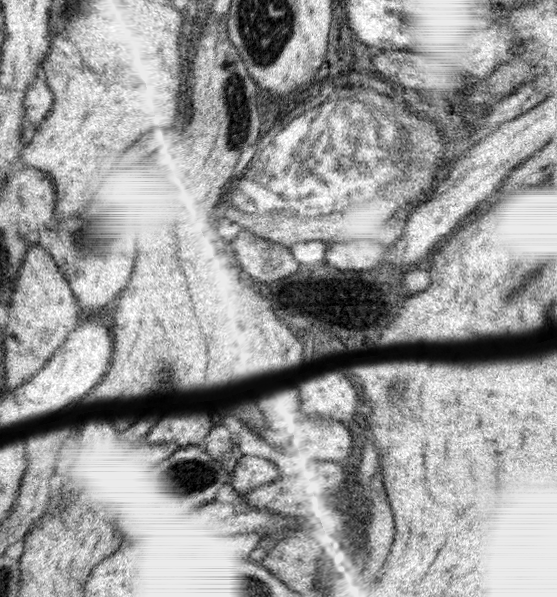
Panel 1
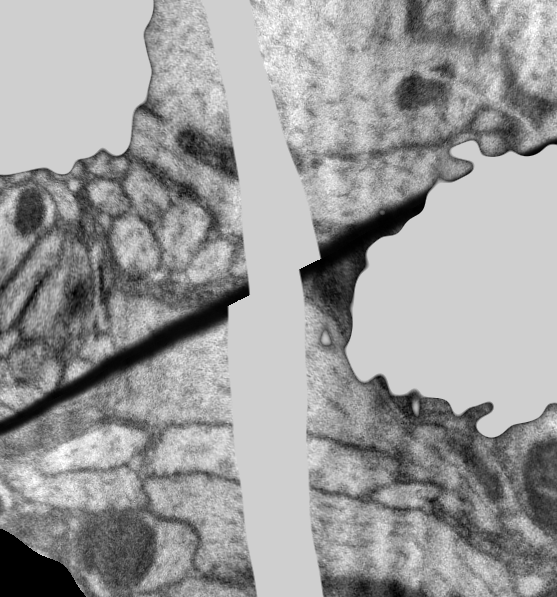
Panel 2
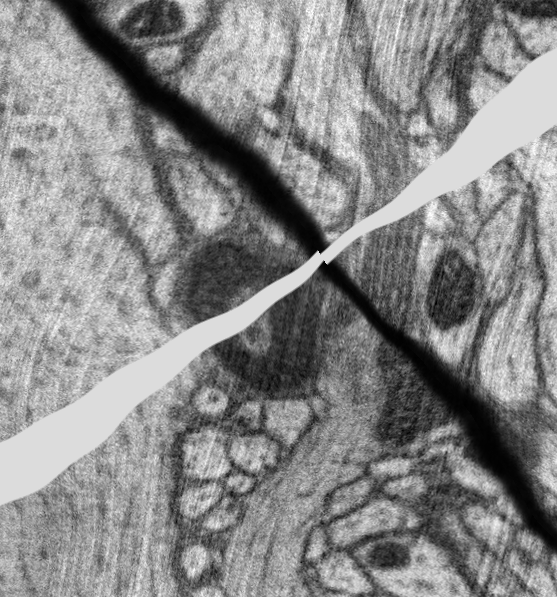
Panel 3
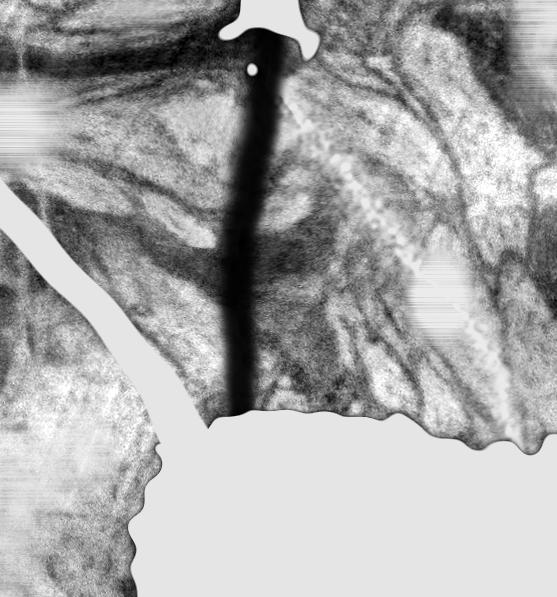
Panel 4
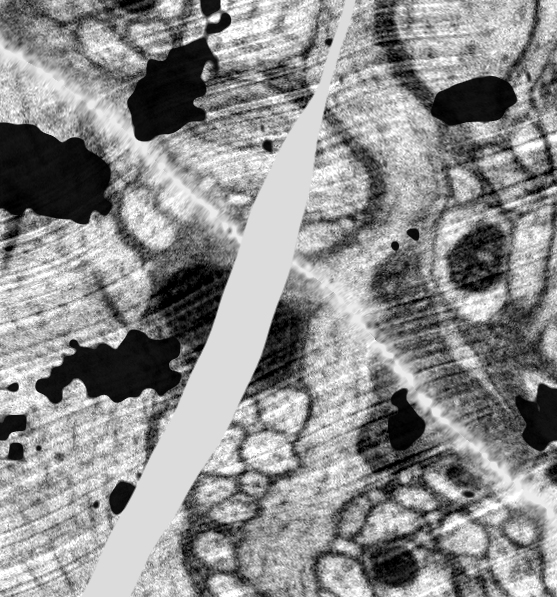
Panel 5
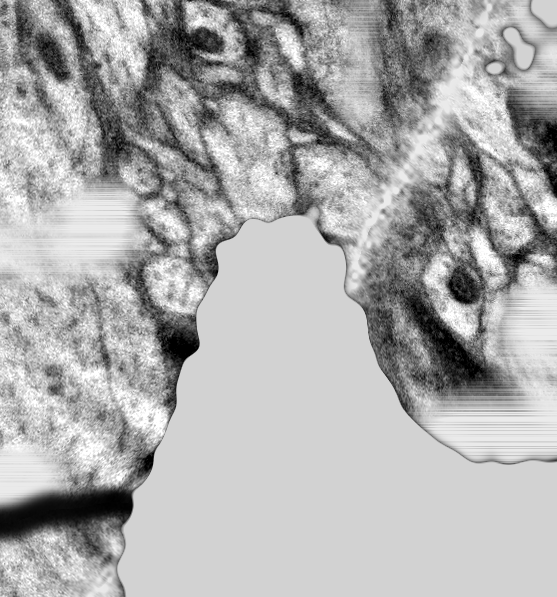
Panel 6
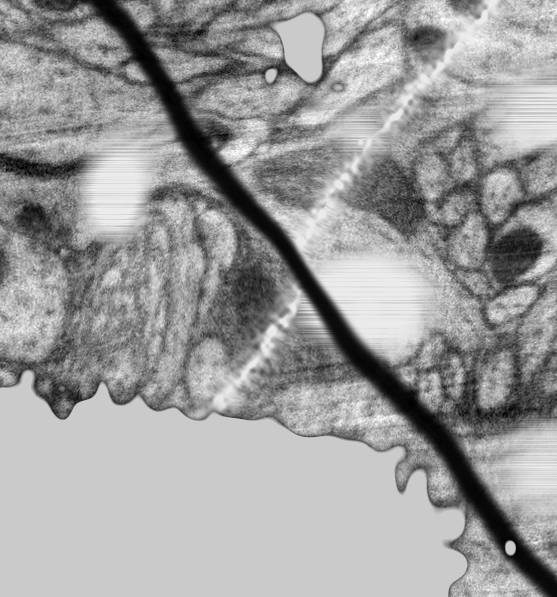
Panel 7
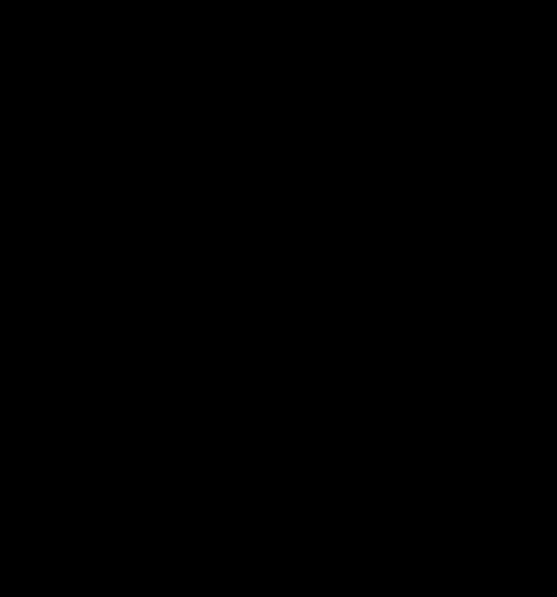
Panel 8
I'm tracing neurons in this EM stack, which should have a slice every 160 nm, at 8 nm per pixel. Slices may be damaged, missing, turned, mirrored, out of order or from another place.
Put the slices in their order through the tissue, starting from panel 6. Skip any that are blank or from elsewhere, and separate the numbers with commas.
6, 3, 5, 7, 1, 2, 4

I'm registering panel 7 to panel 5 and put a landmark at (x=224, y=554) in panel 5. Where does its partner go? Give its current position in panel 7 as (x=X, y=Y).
(x=496, y=400)

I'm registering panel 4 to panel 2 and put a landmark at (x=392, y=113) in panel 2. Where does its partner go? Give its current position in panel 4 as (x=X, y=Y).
(x=76, y=360)

